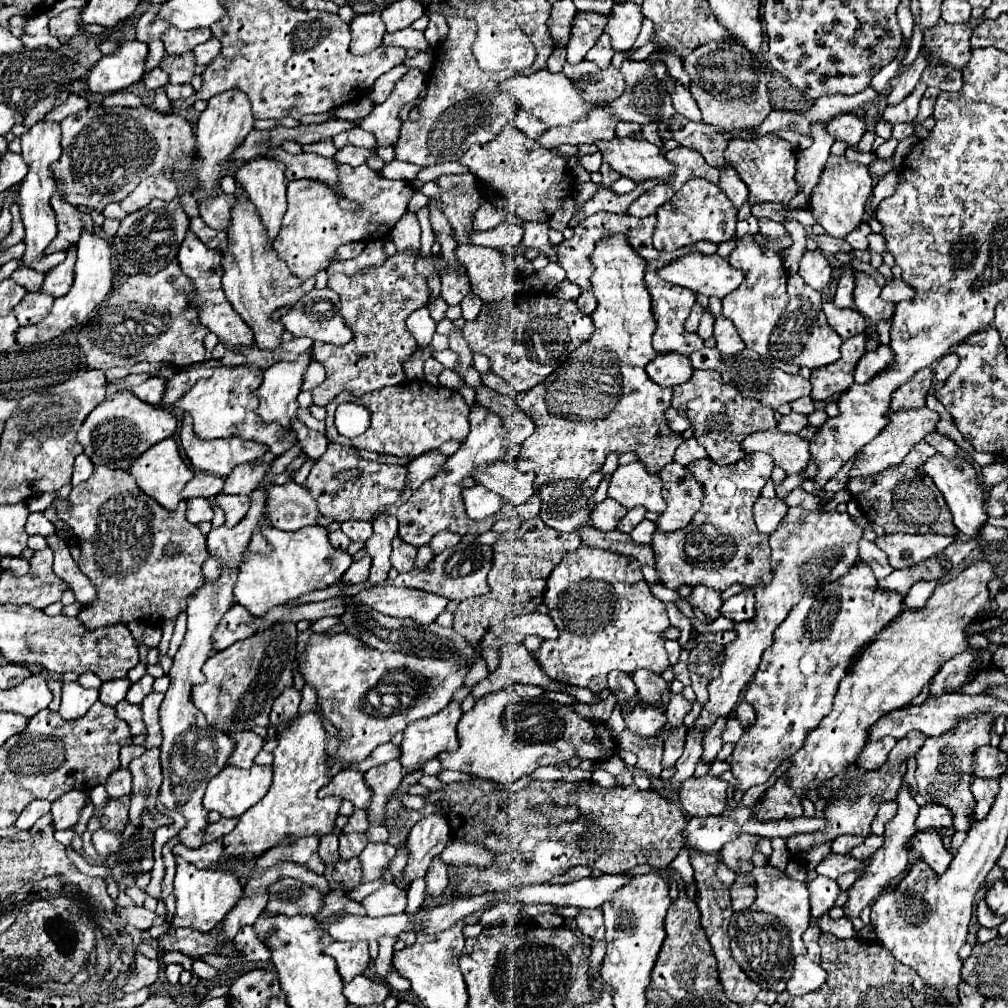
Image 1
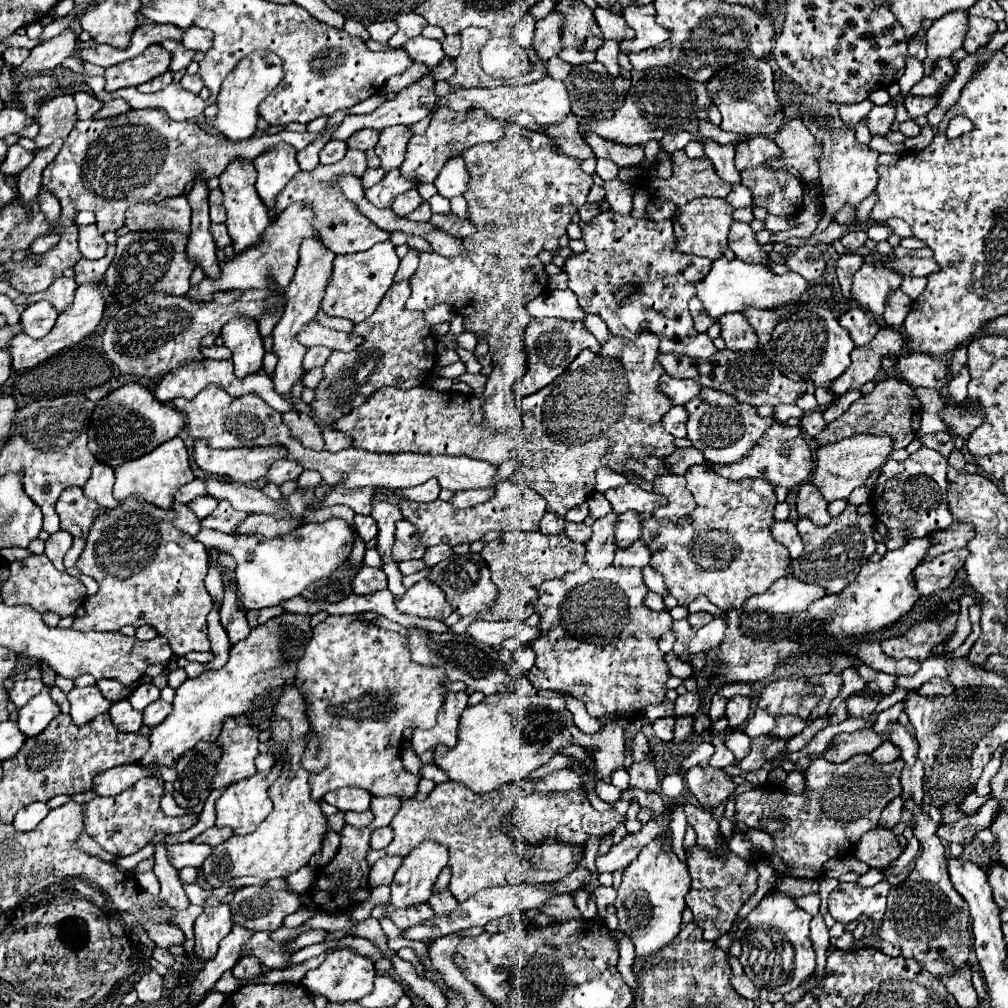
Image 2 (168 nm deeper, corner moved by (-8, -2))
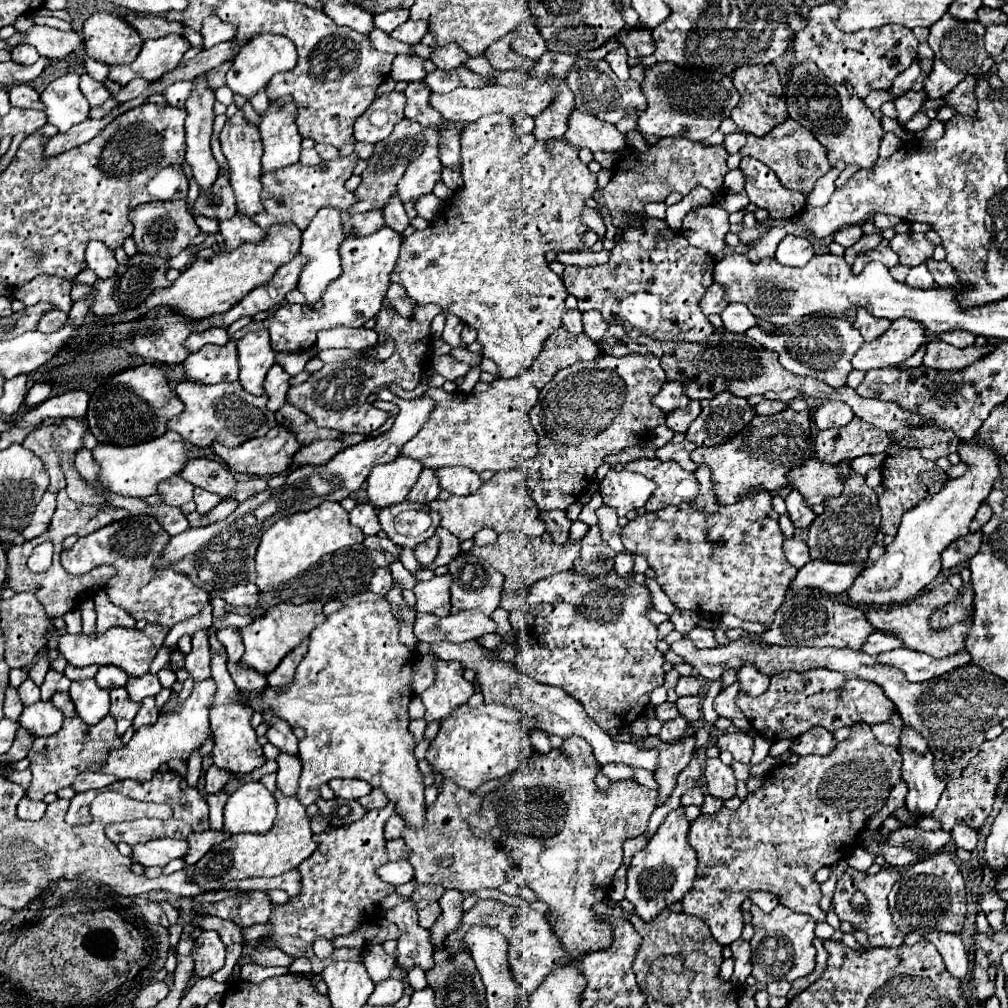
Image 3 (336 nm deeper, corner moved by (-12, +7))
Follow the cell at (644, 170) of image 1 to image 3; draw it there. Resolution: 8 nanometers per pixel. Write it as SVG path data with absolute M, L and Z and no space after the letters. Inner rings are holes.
M572 111L568 117L568 131L564 133L564 141L574 147L586 147L594 151L622 151L626 149L626 137L614 125L600 121L594 115Z

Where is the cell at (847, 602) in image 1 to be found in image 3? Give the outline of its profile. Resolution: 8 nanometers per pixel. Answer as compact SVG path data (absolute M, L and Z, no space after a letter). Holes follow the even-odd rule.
M976 439L962 441L958 445L960 461L968 465L968 471L956 479L948 479L944 487L922 499L916 507L904 513L898 527L896 539L886 547L884 555L866 567L854 585L846 591L848 599L860 607L888 607L910 601L920 595L920 591L930 585L940 573L940 553L956 539L968 535L968 525L976 515L978 507L990 495L998 475L1000 475L1000 457L988 447L976 447Z

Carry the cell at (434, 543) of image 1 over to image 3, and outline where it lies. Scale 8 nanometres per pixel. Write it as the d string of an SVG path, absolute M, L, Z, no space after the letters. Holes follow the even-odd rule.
M430 537L424 543L418 543L418 547L414 549L414 557L418 559L420 565L428 565L428 563L432 563L436 559L438 547L440 547L438 537Z

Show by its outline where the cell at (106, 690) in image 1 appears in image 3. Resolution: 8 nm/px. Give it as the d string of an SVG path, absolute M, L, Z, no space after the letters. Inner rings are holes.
M100 667L94 681L98 683L100 689L114 689L114 687L124 687L128 681L128 675L118 667Z

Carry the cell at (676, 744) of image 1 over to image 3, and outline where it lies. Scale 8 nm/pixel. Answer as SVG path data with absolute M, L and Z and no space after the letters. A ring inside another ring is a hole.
M694 695L694 697L680 697L676 701L676 707L678 711L692 723L692 721L698 721L700 719L700 697Z

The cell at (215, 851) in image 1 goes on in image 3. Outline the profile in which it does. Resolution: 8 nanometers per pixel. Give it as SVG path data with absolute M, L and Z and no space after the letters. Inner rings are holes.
M154 839L148 843L138 843L132 847L130 859L132 863L140 863L144 867L164 867L168 861L176 859L176 857L184 857L184 853L188 851L188 843L186 841L178 841L178 839Z

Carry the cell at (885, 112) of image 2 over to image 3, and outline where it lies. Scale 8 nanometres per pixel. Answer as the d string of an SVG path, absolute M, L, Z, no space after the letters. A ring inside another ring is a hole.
M924 89L922 91L908 91L906 95L898 97L894 101L894 105L898 109L898 121L902 121L902 123L910 121L914 117L914 113L918 113L922 109L922 105L924 105L926 99L928 97L924 95Z

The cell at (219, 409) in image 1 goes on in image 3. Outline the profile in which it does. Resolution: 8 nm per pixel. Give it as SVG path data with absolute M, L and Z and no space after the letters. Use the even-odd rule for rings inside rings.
M182 381L176 387L176 395L184 403L184 411L176 415L172 421L166 423L170 431L182 435L186 443L194 447L210 447L212 441L220 441L224 447L236 447L252 437L266 435L272 427L276 427L274 413L266 409L266 395L250 395L246 393L240 383L218 383L218 385L204 385L204 383L188 383Z

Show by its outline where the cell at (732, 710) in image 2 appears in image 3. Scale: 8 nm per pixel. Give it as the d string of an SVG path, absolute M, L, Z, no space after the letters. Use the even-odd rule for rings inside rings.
M742 667L738 671L738 681L742 683L742 691L746 691L748 695L760 695L768 689L768 683L770 683L770 677L756 671L756 667Z

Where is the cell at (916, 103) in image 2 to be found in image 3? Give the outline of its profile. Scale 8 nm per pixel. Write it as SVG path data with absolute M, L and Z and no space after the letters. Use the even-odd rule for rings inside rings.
M944 15L944 19L936 21L930 27L928 43L934 51L934 63L932 71L928 73L928 79L924 79L924 91L930 99L946 97L966 75L982 77L982 65L988 59L988 53L984 51L984 25L978 21L960 21L952 19L952 15Z

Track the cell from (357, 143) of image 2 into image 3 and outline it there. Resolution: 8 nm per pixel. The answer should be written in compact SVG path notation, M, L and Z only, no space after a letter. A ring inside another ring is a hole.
M390 91L374 99L364 115L354 123L354 139L366 143L384 141L394 125L404 117L404 93Z

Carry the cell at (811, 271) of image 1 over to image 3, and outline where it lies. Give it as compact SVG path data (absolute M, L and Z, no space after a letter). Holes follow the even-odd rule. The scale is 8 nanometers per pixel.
M788 235L780 241L778 249L776 249L776 259L782 265L792 265L792 267L804 267L804 263L808 263L814 257L814 249L812 243L808 239L802 237L794 237Z

